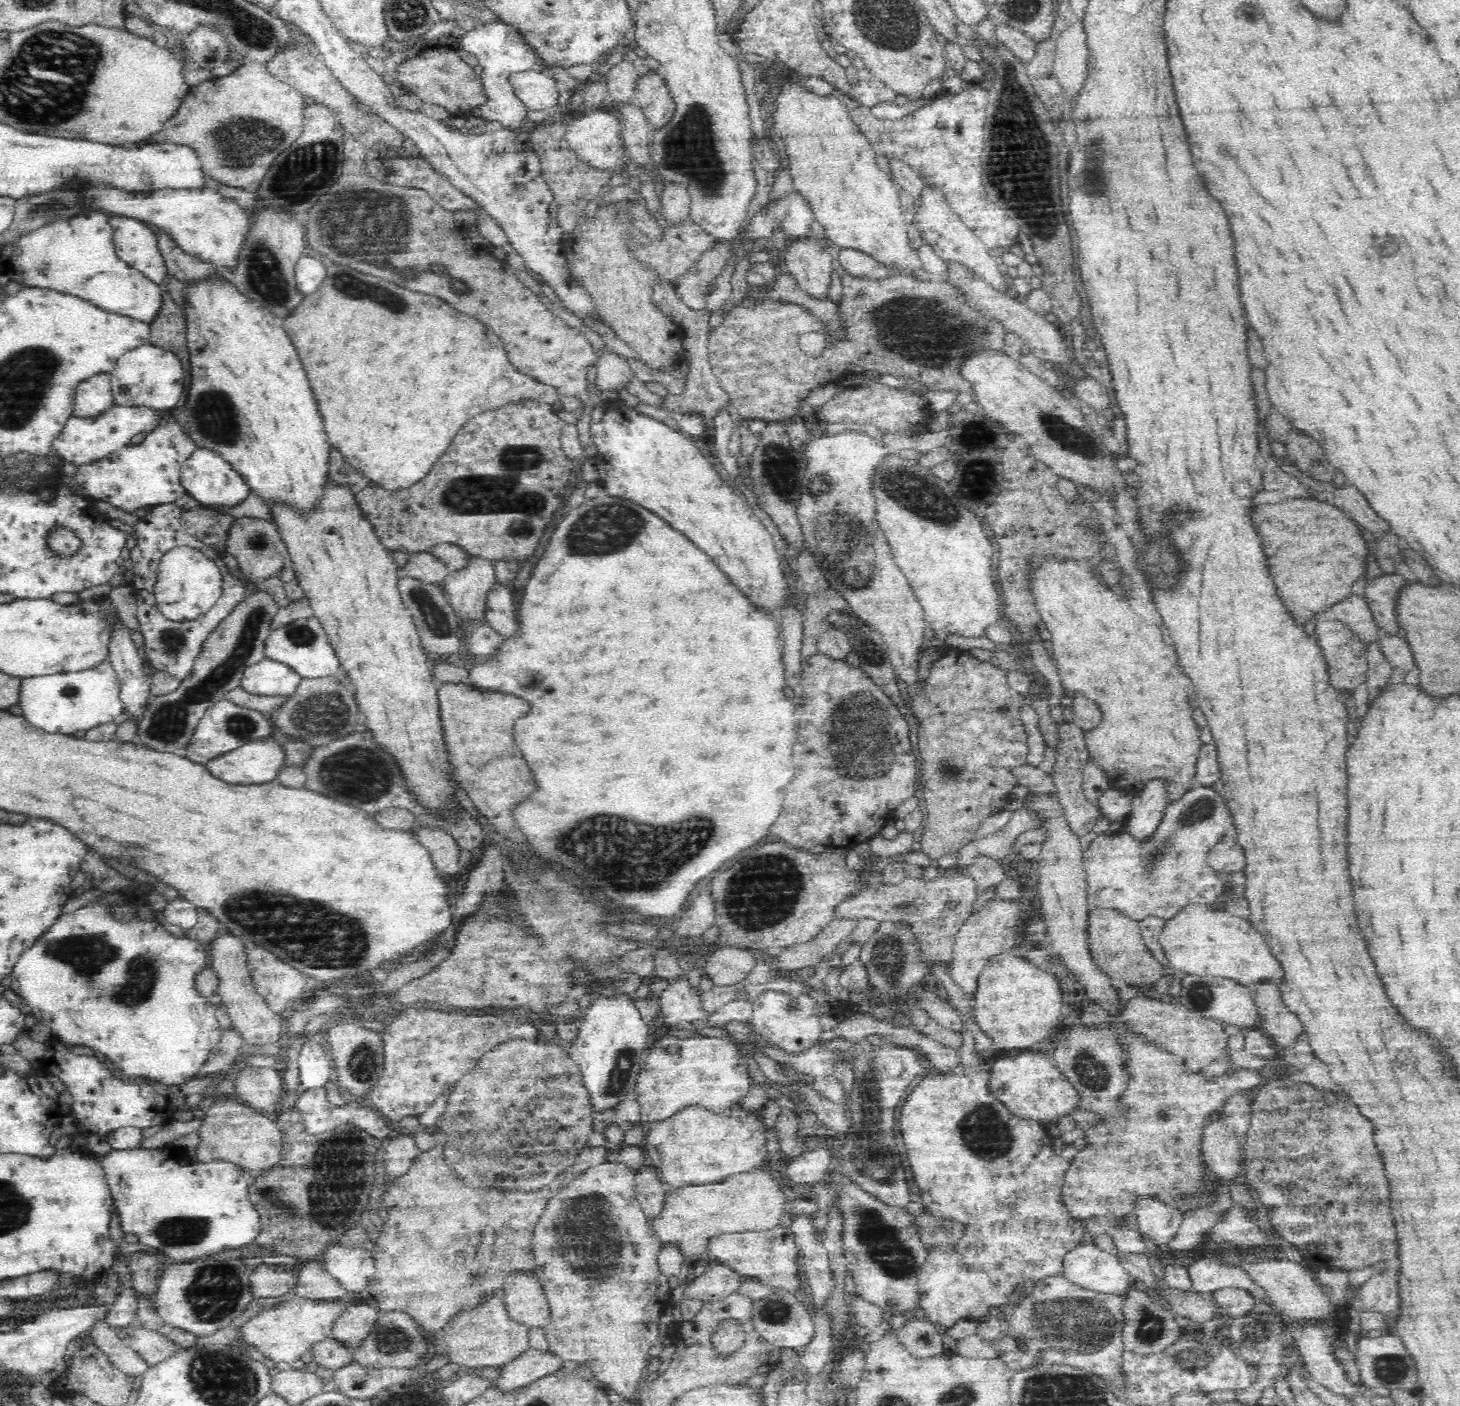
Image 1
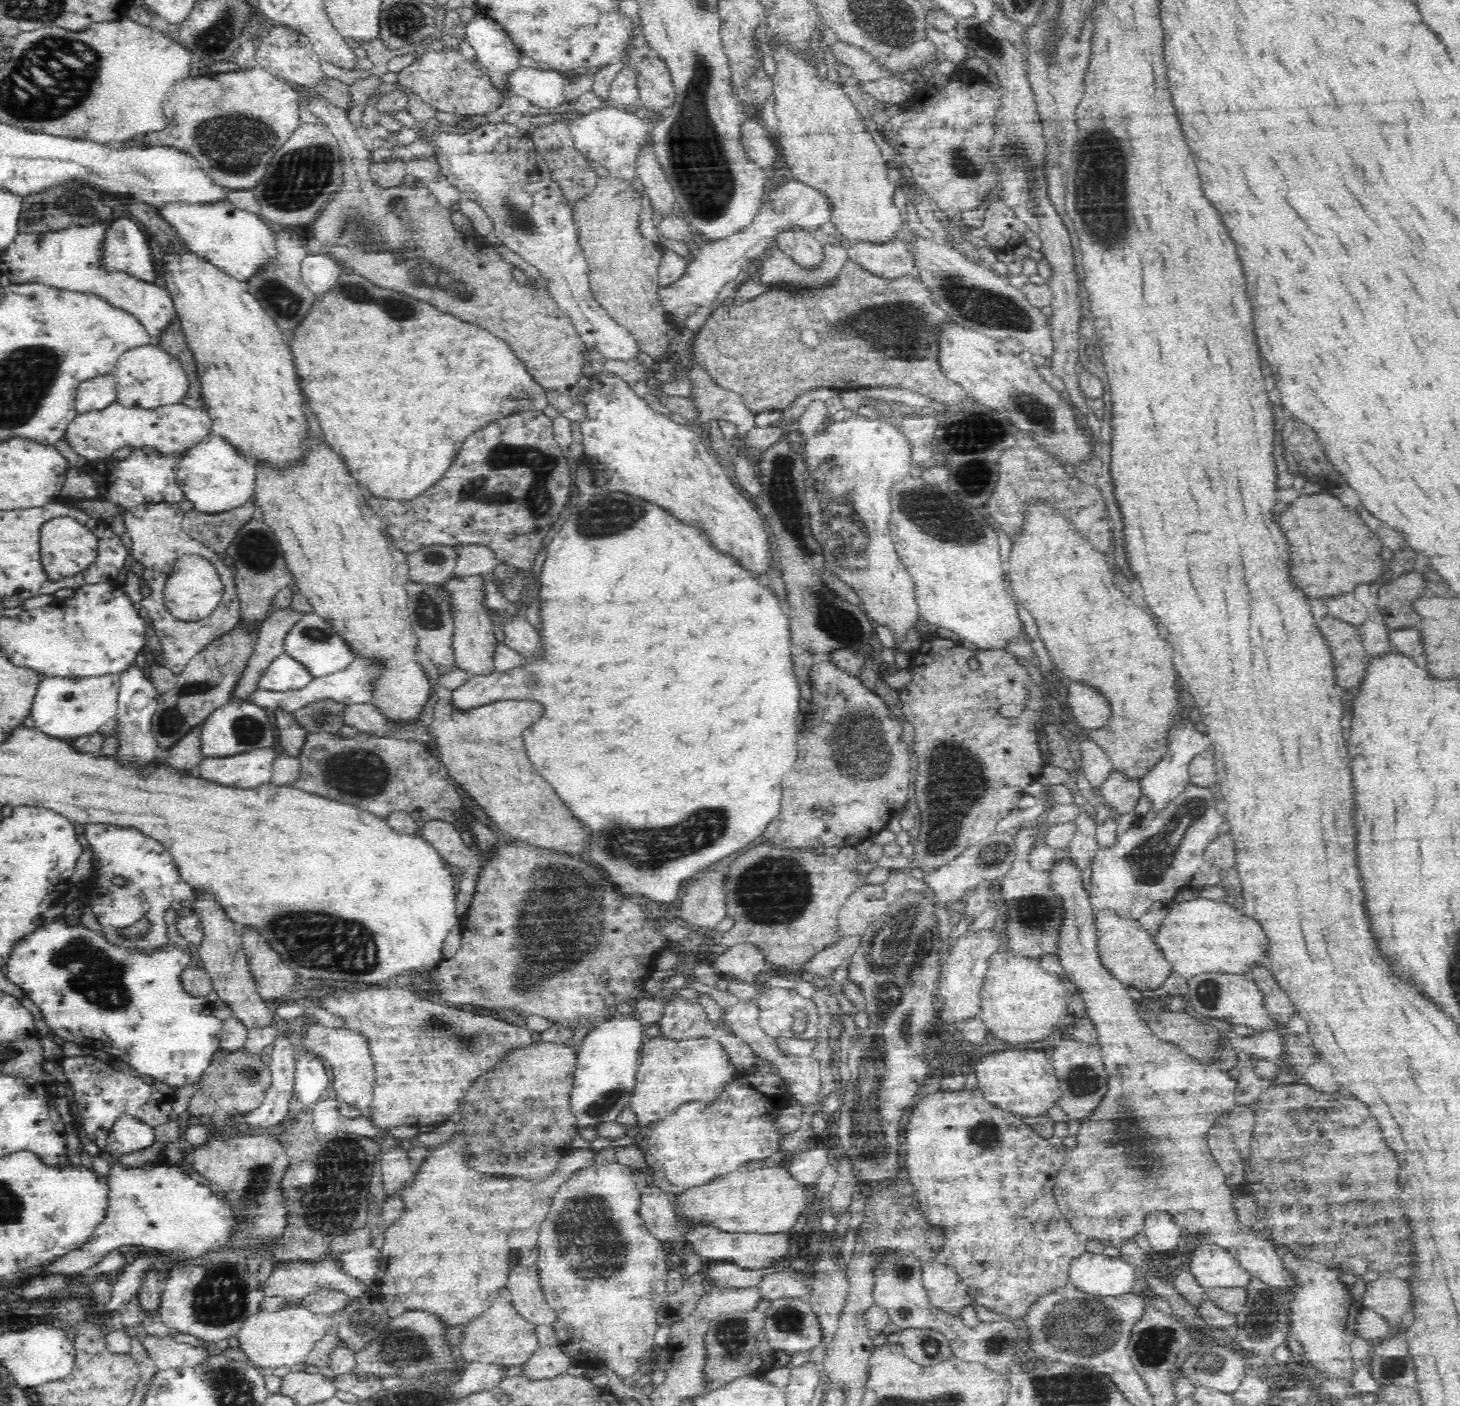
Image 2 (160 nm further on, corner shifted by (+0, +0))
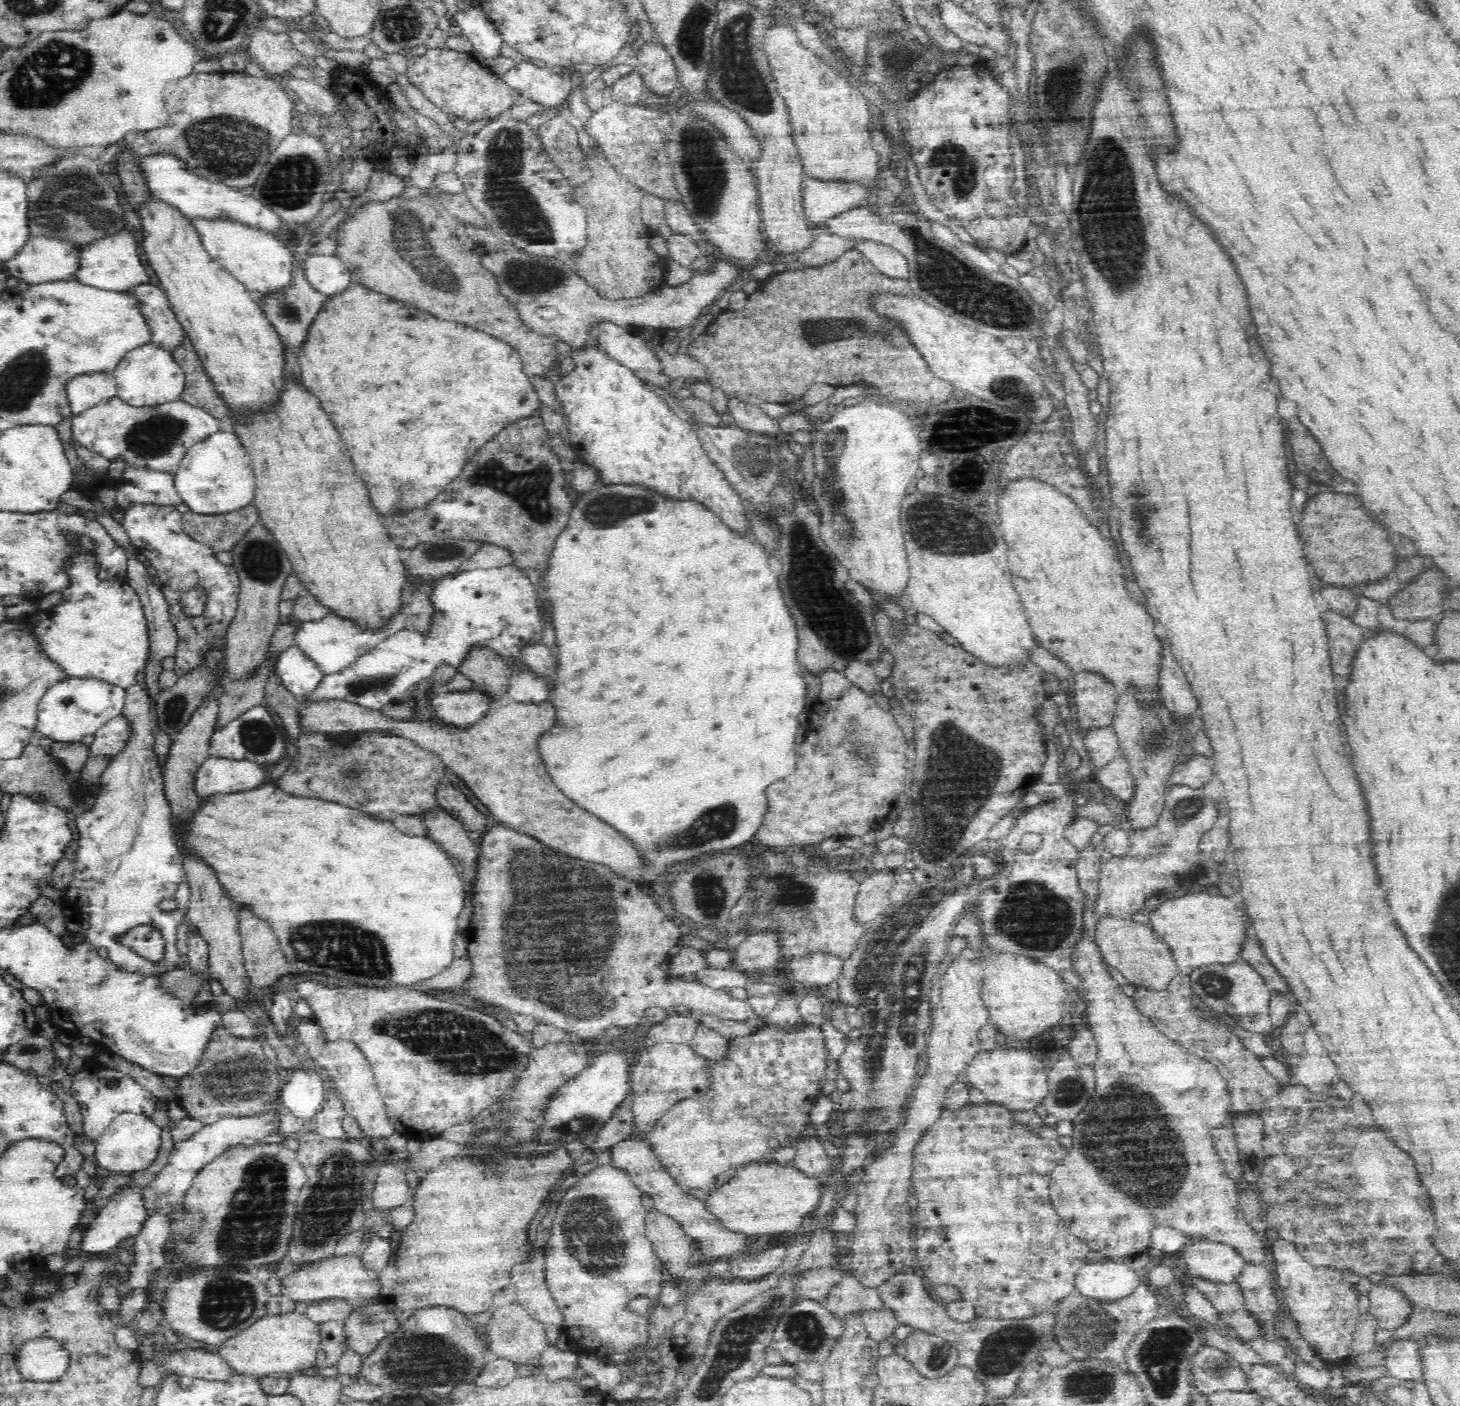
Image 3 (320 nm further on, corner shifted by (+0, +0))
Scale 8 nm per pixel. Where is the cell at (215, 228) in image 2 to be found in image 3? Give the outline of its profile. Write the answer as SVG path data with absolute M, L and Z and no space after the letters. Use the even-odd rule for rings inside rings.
M228 217L188 219L195 232L198 233L203 250L231 276L234 276L234 279L244 283L246 289L254 295L264 294L266 291L277 291L289 285L292 280L292 248L284 246L274 235L274 231Z

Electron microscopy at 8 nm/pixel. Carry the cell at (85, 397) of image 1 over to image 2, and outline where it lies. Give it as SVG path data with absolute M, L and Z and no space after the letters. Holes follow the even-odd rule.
M111 373L89 378L77 387L76 408L79 414L104 410L117 402L117 386Z

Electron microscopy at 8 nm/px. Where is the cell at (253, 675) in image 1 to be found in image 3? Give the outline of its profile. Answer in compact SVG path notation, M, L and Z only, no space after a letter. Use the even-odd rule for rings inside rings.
M291 646L280 653L273 672L279 683L299 699L316 688L324 676L297 646Z

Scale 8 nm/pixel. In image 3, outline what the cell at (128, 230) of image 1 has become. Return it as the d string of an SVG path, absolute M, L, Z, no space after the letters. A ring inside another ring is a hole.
M128 228L117 230L114 234L103 236L93 240L82 247L82 258L80 258L80 271L78 281L82 284L101 288L109 291L126 290L130 285L148 283L146 268L140 260L140 248L136 234Z

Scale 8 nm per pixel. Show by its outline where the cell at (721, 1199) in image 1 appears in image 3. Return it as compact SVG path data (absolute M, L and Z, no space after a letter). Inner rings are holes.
M776 1162L756 1166L750 1164L742 1168L730 1182L712 1188L710 1196L703 1201L707 1208L728 1230L739 1232L745 1235L762 1236L765 1234L798 1233L808 1222L813 1211L819 1206L820 1184L817 1178L808 1178L806 1175L792 1168L792 1166L780 1166Z

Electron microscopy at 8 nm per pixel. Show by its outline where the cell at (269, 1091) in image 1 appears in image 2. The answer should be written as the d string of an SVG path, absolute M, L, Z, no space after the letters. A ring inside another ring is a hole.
M218 1048L210 1062L210 1067L205 1070L200 1082L196 1084L196 1092L187 1110L192 1116L204 1119L211 1116L215 1110L224 1110L227 1113L236 1110L246 1114L262 1106L272 1086L271 1068L260 1056L247 1054L243 1048L232 1054L223 1054Z

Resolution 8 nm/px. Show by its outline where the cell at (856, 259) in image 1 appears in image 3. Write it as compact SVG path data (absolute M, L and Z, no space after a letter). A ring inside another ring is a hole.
M856 240L854 249L883 276L909 279L909 262L895 248L874 241Z

